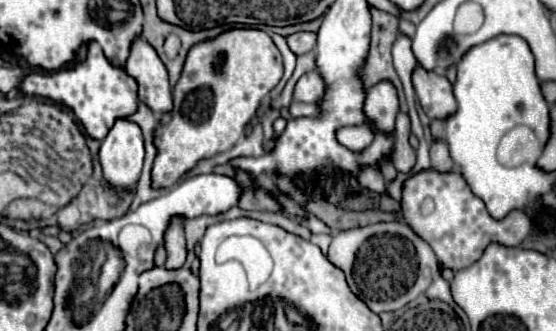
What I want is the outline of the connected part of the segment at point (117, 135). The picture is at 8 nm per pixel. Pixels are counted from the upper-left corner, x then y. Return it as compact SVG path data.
M117 120L101 142L99 160L105 180L115 188L133 190L145 158L143 134L133 120Z

